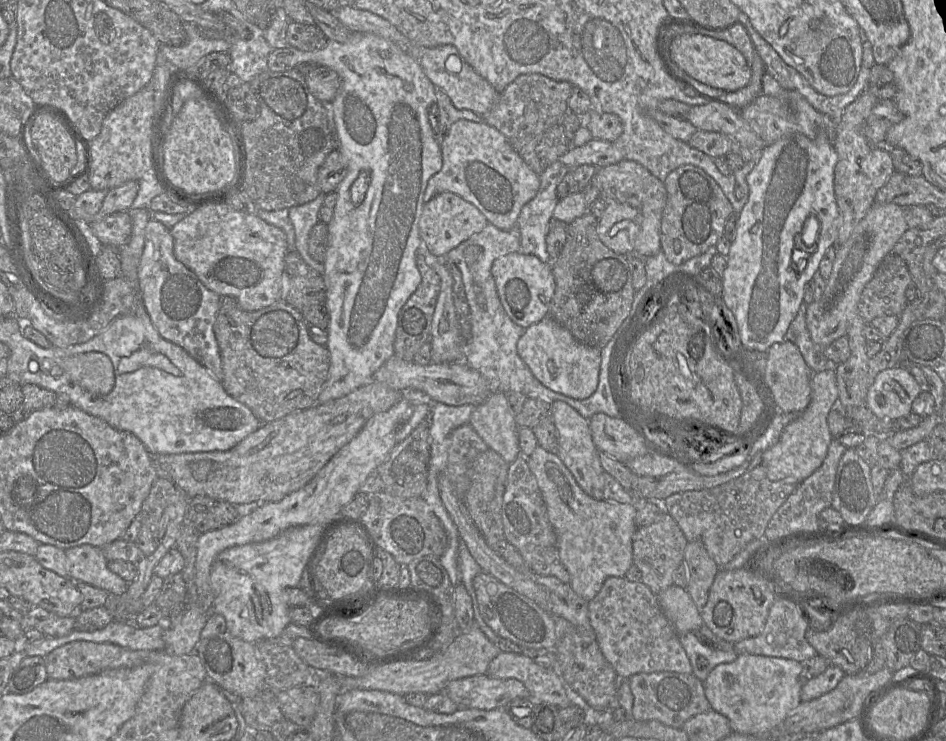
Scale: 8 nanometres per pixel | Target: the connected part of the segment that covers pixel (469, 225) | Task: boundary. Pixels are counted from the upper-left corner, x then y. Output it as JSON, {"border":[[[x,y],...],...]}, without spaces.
{"border":[[[442,192],[435,195],[423,206],[419,221],[422,249],[429,257],[442,258],[472,235],[481,232],[488,223],[487,218],[476,206],[457,194]]]}

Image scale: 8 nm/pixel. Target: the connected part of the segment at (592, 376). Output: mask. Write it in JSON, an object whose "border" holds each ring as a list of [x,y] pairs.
{"border":[[[550,317],[526,328],[517,342],[517,352],[532,375],[548,389],[576,400],[589,398],[599,382],[600,350],[578,342]]]}

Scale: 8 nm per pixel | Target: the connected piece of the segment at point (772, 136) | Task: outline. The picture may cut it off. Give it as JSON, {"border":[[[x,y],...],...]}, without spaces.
{"border":[[[782,90],[774,96],[761,93],[749,105],[739,110],[741,117],[750,124],[765,142],[771,145],[779,139],[794,133],[815,138],[821,129],[836,131],[836,122],[830,116],[815,109],[807,99],[796,90]]]}

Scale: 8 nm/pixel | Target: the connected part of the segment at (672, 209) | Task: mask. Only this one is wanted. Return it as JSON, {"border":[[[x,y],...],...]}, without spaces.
{"border":[[[680,166],[663,183],[667,200],[661,219],[661,249],[670,263],[681,265],[716,246],[733,208],[717,182],[697,166]]]}

